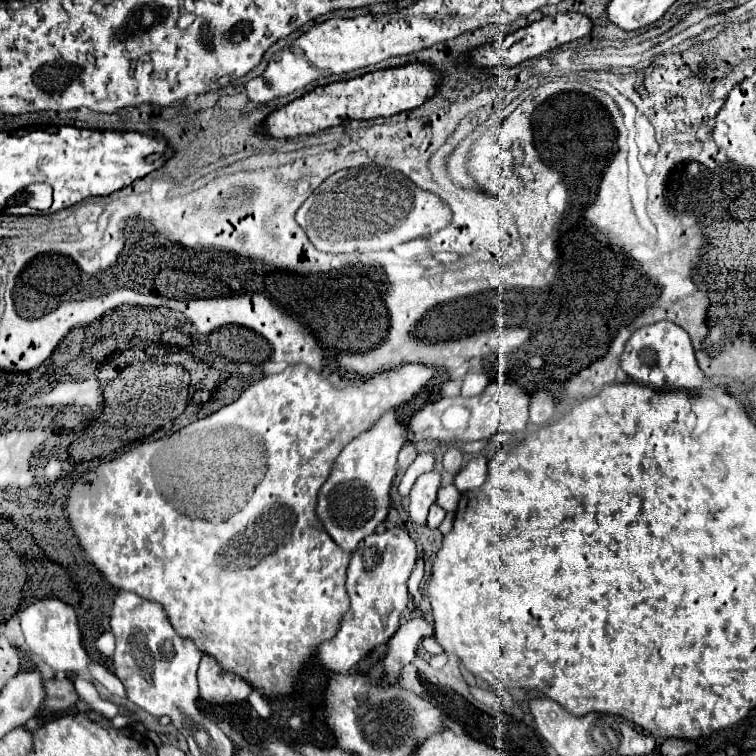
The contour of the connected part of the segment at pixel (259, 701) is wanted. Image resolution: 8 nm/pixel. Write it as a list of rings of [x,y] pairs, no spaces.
[[[251,692],[251,696],[249,696],[249,704],[255,708],[255,712],[261,716],[261,718],[269,718],[269,704],[267,704],[267,700],[259,694],[259,692]]]

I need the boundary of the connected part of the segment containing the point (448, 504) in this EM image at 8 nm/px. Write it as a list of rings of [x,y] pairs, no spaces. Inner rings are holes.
[[[451,484],[451,486],[445,486],[445,488],[441,488],[439,492],[437,492],[437,504],[441,506],[441,508],[445,508],[447,512],[455,512],[455,508],[457,508],[457,502],[459,502],[459,490]]]

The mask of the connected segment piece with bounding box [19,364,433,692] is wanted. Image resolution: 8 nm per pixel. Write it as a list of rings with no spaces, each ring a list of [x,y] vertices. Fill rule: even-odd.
[[[297,364],[297,366],[289,366],[289,368],[287,368],[285,372],[281,372],[281,374],[273,374],[273,376],[267,376],[267,378],[263,378],[263,380],[251,384],[233,404],[229,404],[229,406],[225,406],[225,408],[213,412],[211,416],[193,422],[193,424],[181,428],[181,430],[175,432],[175,434],[150,442],[142,442],[138,447],[129,450],[127,454],[123,454],[121,458],[115,458],[115,460],[111,460],[111,462],[105,462],[105,464],[101,464],[101,466],[89,470],[87,474],[77,476],[77,478],[73,480],[71,488],[69,488],[69,492],[63,494],[63,496],[61,496],[59,486],[57,486],[59,480],[49,480],[51,476],[49,476],[47,472],[29,472],[29,470],[23,466],[23,470],[19,470],[19,472],[23,474],[23,478],[21,478],[21,498],[27,500],[27,520],[29,520],[29,596],[31,596],[31,600],[33,600],[33,554],[39,552],[39,598],[55,596],[55,598],[59,598],[59,600],[63,600],[63,602],[67,602],[67,604],[79,604],[81,598],[83,598],[81,592],[97,592],[95,586],[97,586],[99,582],[95,582],[95,580],[101,578],[103,582],[107,582],[109,586],[113,586],[113,588],[117,588],[117,590],[131,590],[131,592],[135,592],[135,594],[139,594],[139,596],[143,596],[143,598],[147,598],[147,600],[155,600],[155,602],[163,604],[165,610],[167,610],[167,616],[169,616],[169,620],[171,620],[171,624],[173,624],[173,628],[175,628],[175,632],[177,632],[179,636],[191,638],[191,640],[197,644],[197,648],[199,648],[201,652],[211,654],[225,670],[229,670],[229,672],[233,672],[233,674],[237,674],[237,676],[243,676],[243,680],[247,680],[255,690],[281,690],[281,692],[289,692],[289,690],[293,688],[295,680],[299,678],[299,668],[309,660],[309,656],[315,652],[315,648],[317,648],[321,642],[331,640],[331,638],[337,634],[339,620],[341,620],[341,616],[343,616],[343,614],[347,612],[347,608],[349,608],[349,596],[347,596],[347,592],[345,592],[345,570],[347,570],[347,564],[349,564],[351,554],[343,552],[343,550],[331,540],[331,536],[323,530],[321,524],[316,519],[315,502],[317,502],[317,492],[319,492],[319,488],[323,486],[323,482],[327,480],[329,470],[331,470],[331,464],[335,462],[335,458],[339,456],[339,452],[343,450],[343,446],[345,446],[347,442],[351,442],[355,436],[359,436],[361,432],[365,432],[367,428],[371,428],[371,426],[375,424],[375,420],[377,420],[383,412],[387,412],[387,410],[391,410],[391,408],[397,408],[399,404],[407,402],[407,400],[409,400],[409,398],[411,398],[429,378],[431,378],[431,374],[433,374],[433,372],[431,372],[431,368],[427,368],[427,366],[421,366],[421,364],[407,364],[407,366],[401,366],[401,368],[389,370],[389,372],[385,372],[385,374],[377,374],[375,378],[371,378],[369,382],[365,382],[365,384],[359,386],[359,388],[343,388],[343,392],[337,392],[337,388],[333,388],[325,378],[321,378],[319,374],[315,374],[311,368],[307,368],[307,366],[303,366],[303,364]],[[277,378],[291,378],[293,382],[291,382],[291,384],[281,384],[281,386],[279,386],[279,380],[277,380]]]

